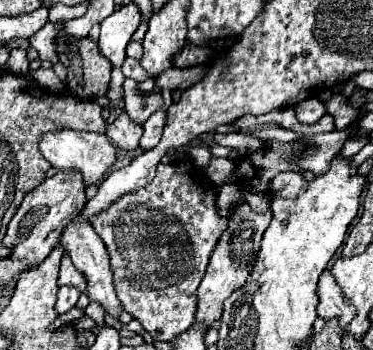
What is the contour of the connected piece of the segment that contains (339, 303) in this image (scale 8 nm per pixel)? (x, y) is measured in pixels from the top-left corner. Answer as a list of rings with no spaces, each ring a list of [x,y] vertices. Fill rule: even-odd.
[[[326,269],[322,275],[320,275],[320,281],[318,281],[318,295],[320,295],[320,303],[318,303],[318,315],[322,319],[332,319],[332,317],[338,317],[342,327],[346,327],[352,317],[356,315],[354,307],[350,303],[344,301],[342,297],[342,291],[340,287],[336,285],[334,277],[330,275],[330,271]]]

